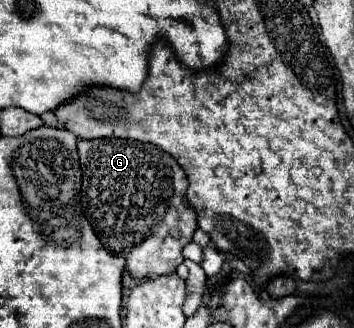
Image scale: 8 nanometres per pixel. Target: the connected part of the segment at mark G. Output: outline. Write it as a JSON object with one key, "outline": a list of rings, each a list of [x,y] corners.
{"outline":[[[92,139],[92,141],[78,141],[78,155],[80,155],[80,167],[82,167],[82,207],[84,207],[84,215],[90,221],[94,233],[98,235],[98,239],[102,241],[102,245],[106,247],[106,251],[110,251],[112,255],[124,257],[126,259],[126,269],[130,271],[132,277],[136,279],[144,279],[146,275],[170,275],[176,271],[176,267],[184,261],[182,257],[182,249],[184,245],[188,245],[192,241],[192,233],[198,229],[196,225],[196,213],[190,207],[190,203],[186,201],[184,193],[188,189],[188,181],[184,171],[180,169],[180,165],[162,149],[148,145],[148,143],[140,143],[140,141],[130,141],[130,139]]]}

